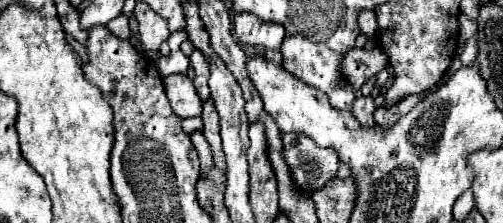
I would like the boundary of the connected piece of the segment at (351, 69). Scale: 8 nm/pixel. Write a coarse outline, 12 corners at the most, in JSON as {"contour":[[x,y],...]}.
{"contour":[[354,48],[344,54],[340,74],[352,88],[388,64],[382,48]]}

